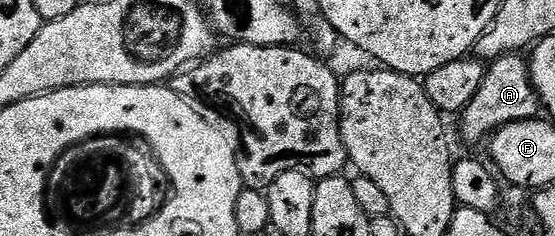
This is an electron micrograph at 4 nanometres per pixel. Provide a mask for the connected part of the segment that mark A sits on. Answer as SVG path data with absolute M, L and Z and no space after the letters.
M509 53L486 65L480 91L472 95L472 103L460 114L462 137L466 141L485 142L497 129L517 121L533 121L539 116L538 93L530 78L530 67L525 56Z

